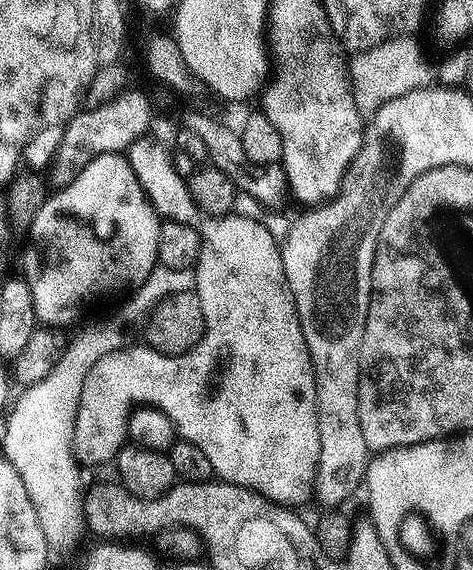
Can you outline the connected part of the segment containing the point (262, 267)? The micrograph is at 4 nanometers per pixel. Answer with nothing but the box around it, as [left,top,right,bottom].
[73,213,317,509]

